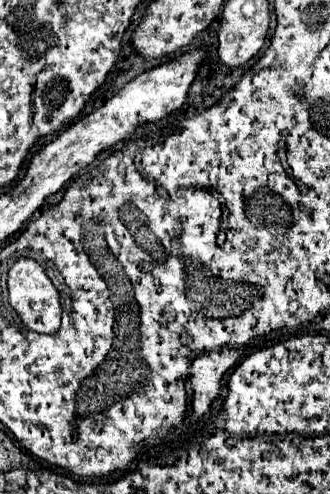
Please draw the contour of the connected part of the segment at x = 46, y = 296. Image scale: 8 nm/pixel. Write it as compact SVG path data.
M22 258L10 268L8 292L10 292L10 306L18 312L18 316L30 330L40 334L56 334L60 330L60 318L62 318L60 294L36 260Z

